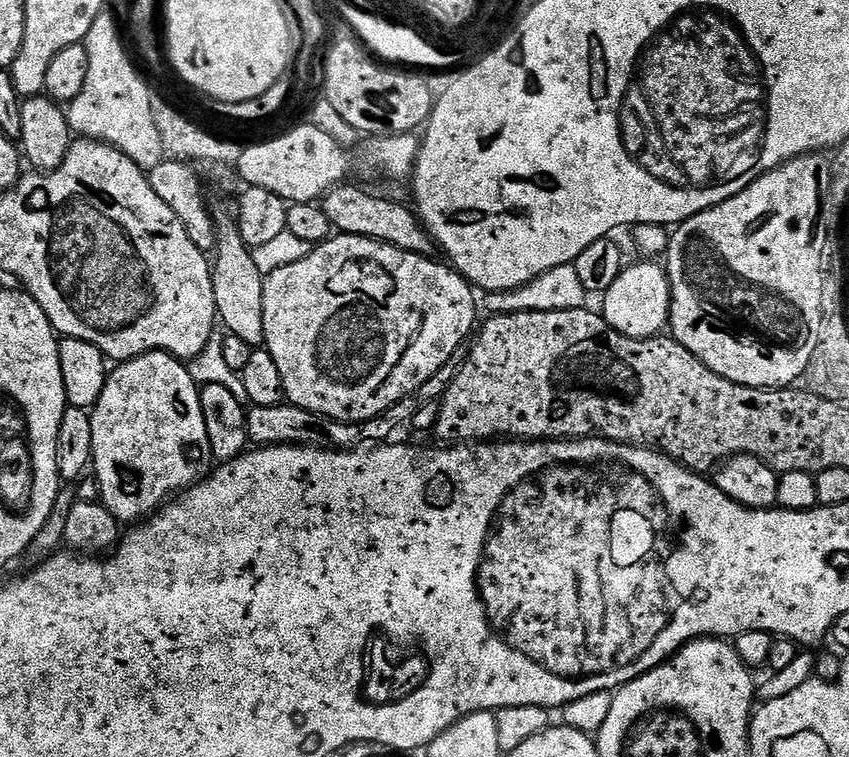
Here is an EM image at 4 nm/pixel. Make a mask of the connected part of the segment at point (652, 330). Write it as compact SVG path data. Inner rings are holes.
M656 262L629 263L620 277L602 294L604 321L611 326L612 331L621 332L630 338L646 340L650 336L661 335L665 331L670 310L670 286L668 273Z

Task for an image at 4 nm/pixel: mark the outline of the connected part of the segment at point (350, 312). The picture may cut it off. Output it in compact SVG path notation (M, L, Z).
M336 234L325 240L323 244L315 245L308 256L302 258L302 262L290 262L290 266L282 266L282 270L274 270L265 275L262 290L262 314L264 315L262 340L268 353L274 358L274 362L278 362L278 371L282 374L287 403L297 404L302 410L310 410L319 416L341 420L347 424L361 424L370 418L381 416L386 410L390 410L390 406L397 404L403 396L410 396L417 392L422 382L426 382L431 376L438 374L438 370L442 370L442 366L451 358L454 350L461 348L473 335L478 324L476 308L478 312L478 296L473 285L447 263L435 264L428 256L419 256L417 252L395 248L384 244L381 240Z

